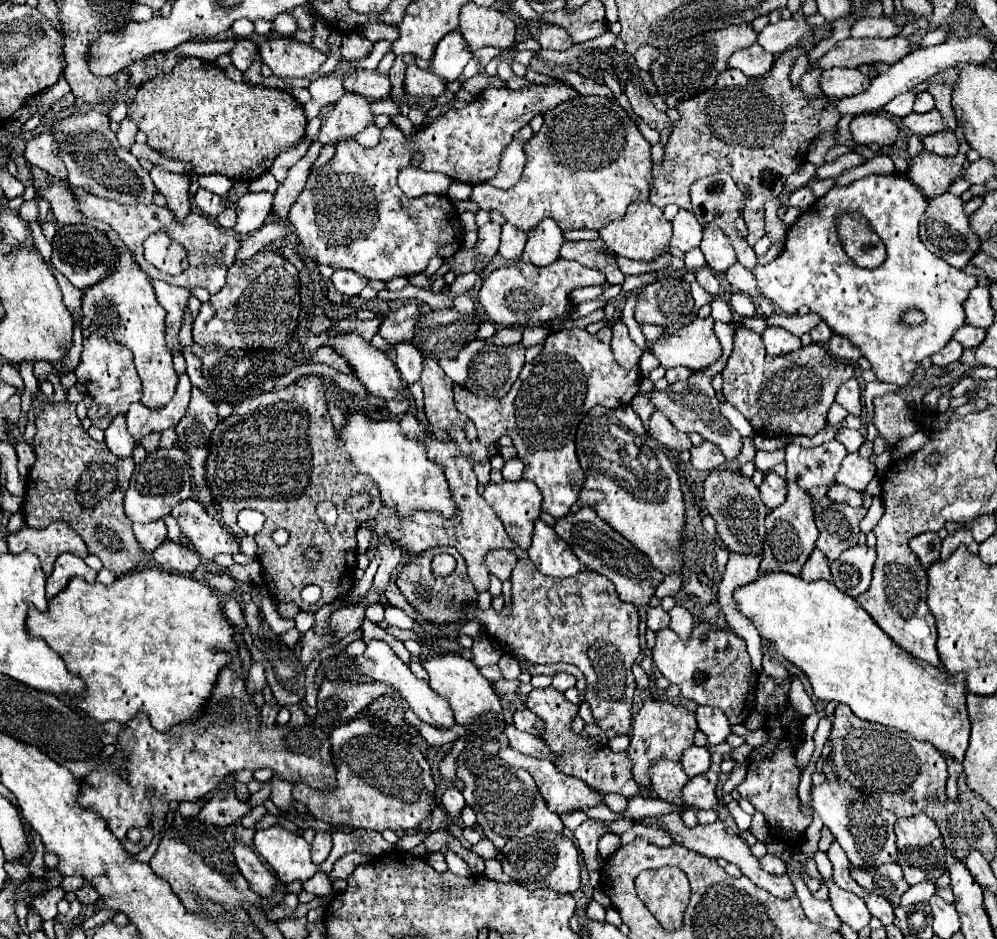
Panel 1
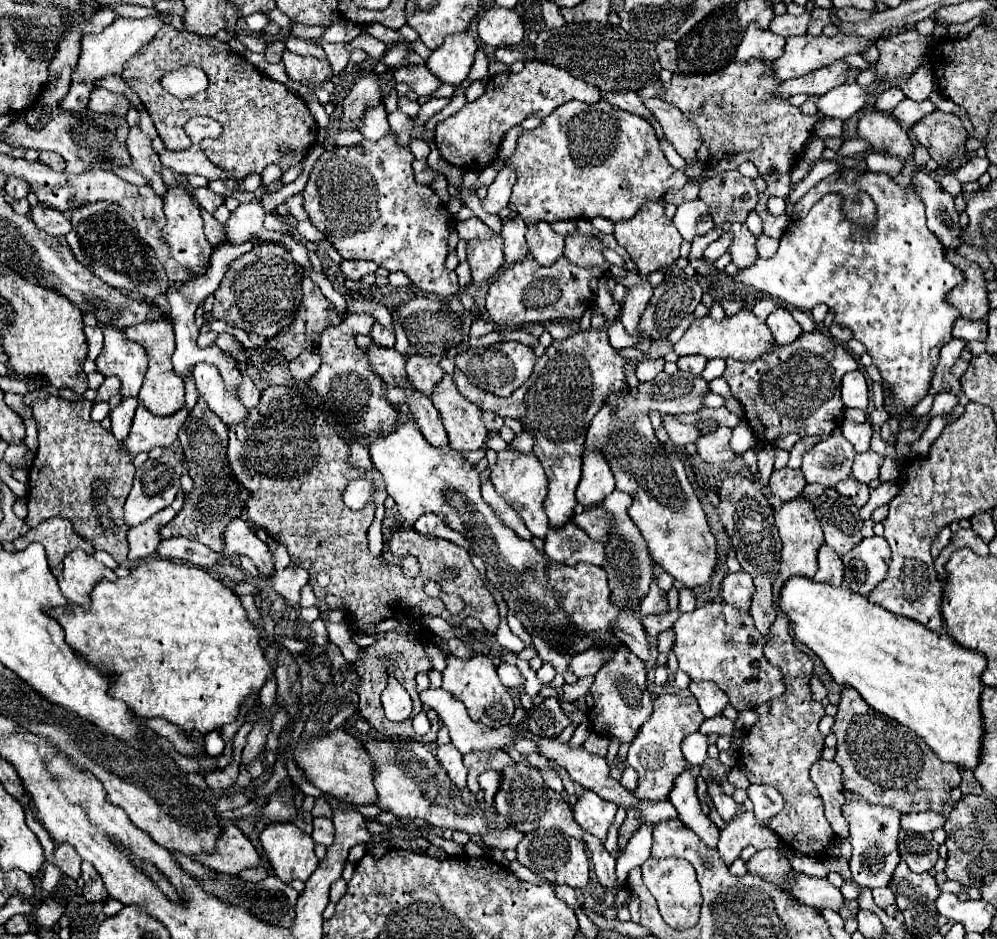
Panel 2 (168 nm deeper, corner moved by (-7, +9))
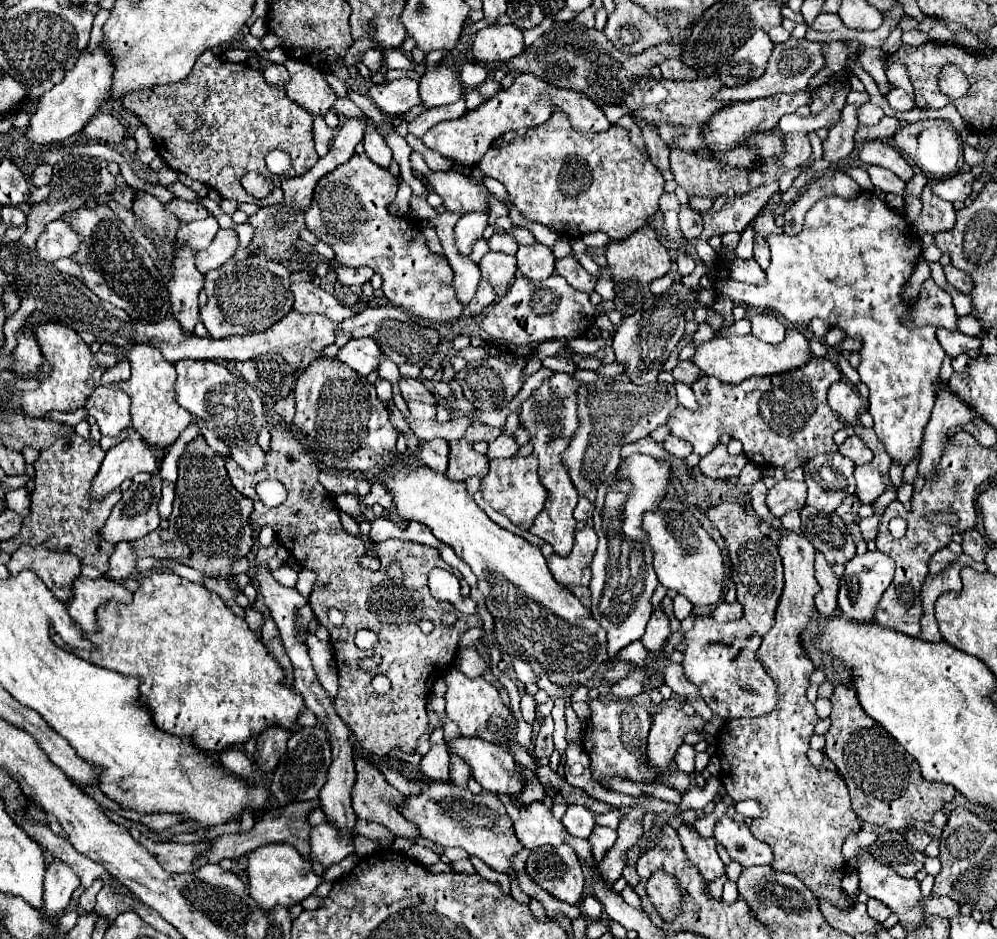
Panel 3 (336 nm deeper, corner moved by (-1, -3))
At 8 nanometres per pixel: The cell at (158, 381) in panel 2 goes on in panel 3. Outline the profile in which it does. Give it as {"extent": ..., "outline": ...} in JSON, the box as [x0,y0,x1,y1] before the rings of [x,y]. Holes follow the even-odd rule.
{"extent":[123,344,193,446],"outline":[[[135,344],[127,352],[129,364],[131,364],[131,378],[123,384],[123,390],[131,398],[131,420],[133,428],[149,442],[157,446],[171,446],[179,434],[191,424],[193,416],[185,408],[181,408],[173,400],[173,380],[177,378],[175,368],[171,362],[167,362],[161,354],[161,350],[153,348],[151,344]]]}

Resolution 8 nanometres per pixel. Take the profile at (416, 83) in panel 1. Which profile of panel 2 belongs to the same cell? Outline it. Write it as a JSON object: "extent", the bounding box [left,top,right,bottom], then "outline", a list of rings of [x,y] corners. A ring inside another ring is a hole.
{"extent":[393,64,441,96],"outline":[[[403,64],[393,72],[393,80],[407,84],[417,96],[431,96],[441,84],[435,74],[419,64]]]}

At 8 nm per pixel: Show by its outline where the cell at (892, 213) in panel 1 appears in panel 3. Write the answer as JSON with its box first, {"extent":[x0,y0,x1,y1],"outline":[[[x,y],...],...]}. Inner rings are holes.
{"extent":[715,192,945,466],"outline":[[[861,192],[853,200],[839,196],[821,198],[807,212],[805,226],[799,234],[769,236],[769,248],[771,266],[767,268],[765,284],[751,286],[731,278],[715,280],[715,292],[731,298],[735,304],[775,310],[791,324],[809,324],[813,318],[821,318],[831,328],[843,330],[845,336],[859,338],[861,364],[857,372],[861,382],[869,388],[869,414],[875,420],[873,430],[891,458],[905,466],[913,456],[917,456],[923,442],[923,428],[927,426],[935,404],[935,384],[945,358],[945,352],[935,336],[935,326],[911,328],[905,324],[915,304],[903,298],[903,290],[923,252],[919,234],[905,216],[893,212],[875,192]]]}

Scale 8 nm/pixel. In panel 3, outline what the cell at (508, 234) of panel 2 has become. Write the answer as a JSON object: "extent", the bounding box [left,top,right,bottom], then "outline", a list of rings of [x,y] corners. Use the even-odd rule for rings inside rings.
{"extent":[481,252,517,296],"outline":[[[489,252],[483,256],[481,264],[481,274],[483,278],[489,278],[489,282],[495,288],[497,296],[503,296],[505,290],[509,288],[511,280],[515,278],[517,272],[517,260],[513,254],[503,254],[503,252]]]}

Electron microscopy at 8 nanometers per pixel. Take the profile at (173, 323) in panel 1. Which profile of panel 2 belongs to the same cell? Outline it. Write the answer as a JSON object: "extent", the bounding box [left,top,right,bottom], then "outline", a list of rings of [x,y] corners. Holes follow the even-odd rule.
{"extent":[167,242,253,390],"outline":[[[245,242],[245,244],[239,244],[239,246],[235,246],[235,244],[219,244],[213,250],[213,254],[211,254],[211,266],[209,266],[207,274],[203,274],[203,276],[199,276],[195,280],[183,282],[183,288],[181,290],[169,288],[169,292],[167,292],[167,300],[169,300],[169,306],[171,306],[169,308],[169,316],[173,316],[173,330],[175,330],[175,344],[177,344],[175,354],[173,354],[173,368],[175,368],[175,372],[183,380],[193,372],[195,364],[207,362],[207,364],[213,364],[219,370],[219,374],[221,374],[221,378],[223,378],[223,382],[227,384],[229,390],[237,390],[241,386],[241,372],[237,368],[237,362],[231,356],[227,356],[225,352],[221,352],[220,348],[215,344],[214,346],[210,346],[210,349],[201,349],[197,346],[199,328],[195,324],[195,310],[197,310],[197,306],[199,306],[201,300],[205,300],[207,296],[211,296],[217,290],[217,286],[221,284],[223,274],[227,272],[229,262],[235,260],[235,258],[239,258],[241,254],[249,252],[251,248],[253,248],[253,242]]]}

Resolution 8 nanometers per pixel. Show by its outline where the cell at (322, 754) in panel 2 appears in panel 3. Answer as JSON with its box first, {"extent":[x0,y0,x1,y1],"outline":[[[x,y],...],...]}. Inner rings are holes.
{"extent":[351,756,419,840],"outline":[[[353,756],[353,762],[355,762],[357,780],[355,780],[355,786],[353,786],[351,802],[353,802],[353,810],[355,810],[357,818],[383,824],[383,826],[389,828],[395,836],[403,836],[403,838],[415,840],[415,838],[419,836],[417,828],[413,828],[413,824],[409,824],[409,822],[397,812],[397,804],[401,804],[401,792],[395,790],[391,784],[387,784],[385,776],[383,776],[375,766],[371,766],[367,760],[363,760],[361,756]]]}

